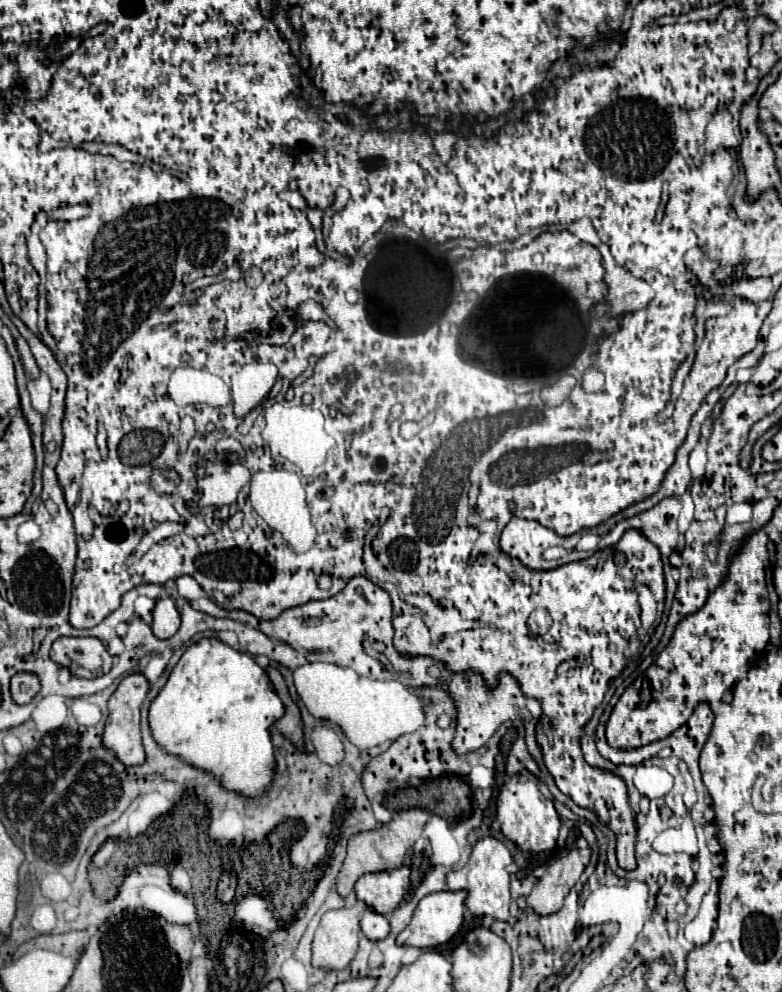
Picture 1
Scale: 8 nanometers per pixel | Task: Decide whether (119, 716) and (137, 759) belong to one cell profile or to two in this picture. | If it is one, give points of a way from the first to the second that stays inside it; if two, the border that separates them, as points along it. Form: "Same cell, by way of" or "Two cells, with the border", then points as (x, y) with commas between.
Same cell, by way of (134, 740)

